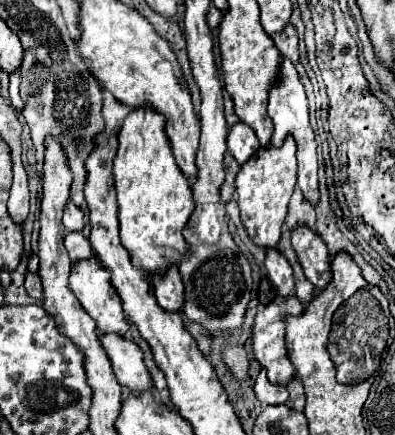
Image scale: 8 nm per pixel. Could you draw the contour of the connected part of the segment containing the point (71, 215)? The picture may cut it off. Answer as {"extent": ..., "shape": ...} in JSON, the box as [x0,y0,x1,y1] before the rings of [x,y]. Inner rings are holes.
{"extent":[63,202,83,232],"shape":[[[67,202],[67,206],[65,206],[63,224],[65,224],[67,232],[81,232],[81,228],[83,228],[83,212],[73,202]]]}

